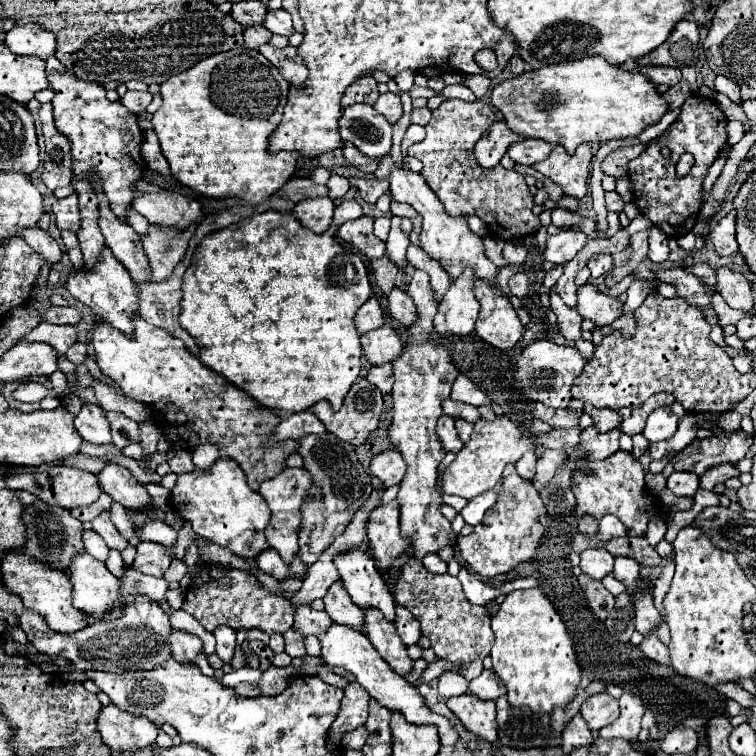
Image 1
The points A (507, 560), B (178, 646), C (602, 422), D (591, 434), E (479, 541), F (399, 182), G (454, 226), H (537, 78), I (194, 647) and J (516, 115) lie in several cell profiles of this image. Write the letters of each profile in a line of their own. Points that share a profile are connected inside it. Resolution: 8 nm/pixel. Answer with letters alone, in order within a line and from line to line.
A E
B I
C
D
F G
H J

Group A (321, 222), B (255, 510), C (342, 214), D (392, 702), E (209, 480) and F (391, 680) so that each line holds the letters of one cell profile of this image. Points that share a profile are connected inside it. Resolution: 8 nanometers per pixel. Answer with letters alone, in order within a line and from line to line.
A
B E
C
D F

